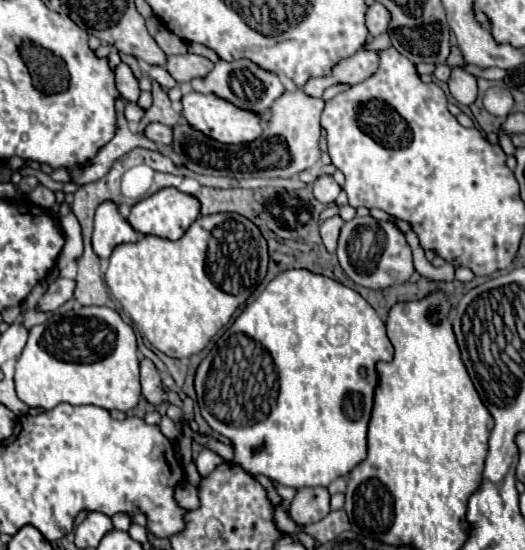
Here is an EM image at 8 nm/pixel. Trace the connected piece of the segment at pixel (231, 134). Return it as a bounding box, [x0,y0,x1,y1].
[181,91,261,145]

